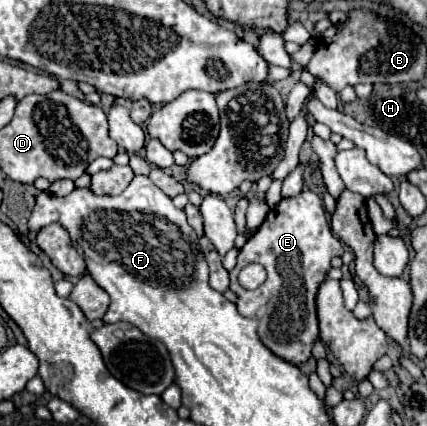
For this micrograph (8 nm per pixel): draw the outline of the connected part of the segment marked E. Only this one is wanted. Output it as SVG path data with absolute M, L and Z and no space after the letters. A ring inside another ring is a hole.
M302 190L302 194L292 196L292 198L282 198L278 206L274 206L262 226L248 238L248 242L242 246L238 254L238 264L230 272L230 290L238 294L238 312L246 318L254 318L258 322L258 336L262 342L280 358L292 362L292 364L302 364L312 356L312 344L318 340L318 320L316 320L316 288L320 286L320 280L326 280L326 274L330 270L330 260L332 256L342 256L342 244L340 240L332 234L328 222L326 222L326 212L322 198L318 194L312 194L310 190ZM252 262L260 262L268 278L266 282L256 288L256 290L246 290L238 284L238 272Z

